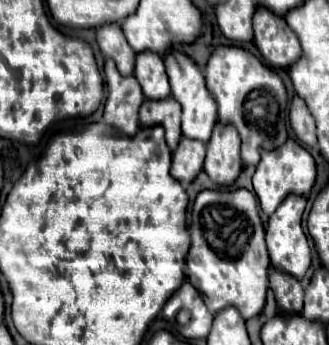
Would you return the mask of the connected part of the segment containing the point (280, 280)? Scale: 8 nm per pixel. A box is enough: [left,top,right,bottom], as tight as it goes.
[270,269,304,315]

